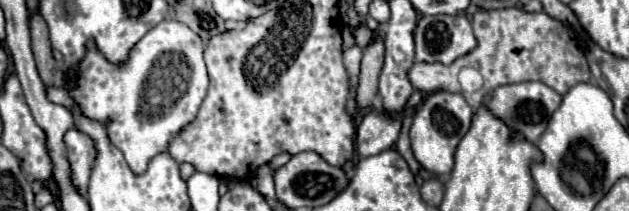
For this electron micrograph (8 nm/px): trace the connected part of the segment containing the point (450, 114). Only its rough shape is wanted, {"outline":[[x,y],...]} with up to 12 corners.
{"outline":[[434,91],[416,107],[414,157],[448,175],[472,107],[460,93]]}

